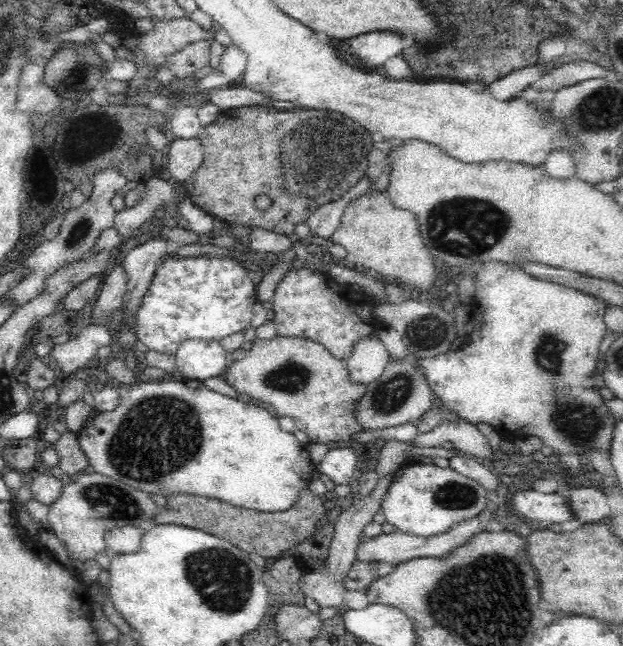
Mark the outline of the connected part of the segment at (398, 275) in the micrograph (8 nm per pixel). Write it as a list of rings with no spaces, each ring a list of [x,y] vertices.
[[[384,189],[366,192],[362,197],[352,199],[344,209],[340,226],[331,236],[331,242],[347,250],[352,265],[370,268],[384,278],[418,290],[433,288],[438,277],[434,258],[424,246],[414,214],[394,207]]]

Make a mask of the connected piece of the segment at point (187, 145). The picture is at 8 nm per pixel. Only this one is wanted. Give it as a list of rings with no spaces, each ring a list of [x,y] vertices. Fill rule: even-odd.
[[[196,137],[188,140],[171,139],[168,172],[177,182],[185,182],[202,164],[203,147]]]

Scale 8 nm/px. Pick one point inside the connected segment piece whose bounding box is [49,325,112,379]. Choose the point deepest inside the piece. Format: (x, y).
(77, 352)

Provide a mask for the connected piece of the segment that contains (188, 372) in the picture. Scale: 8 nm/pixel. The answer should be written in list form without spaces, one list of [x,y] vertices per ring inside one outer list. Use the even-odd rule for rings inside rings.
[[[190,339],[175,352],[176,366],[183,378],[206,380],[223,376],[228,367],[228,352],[219,341]]]

